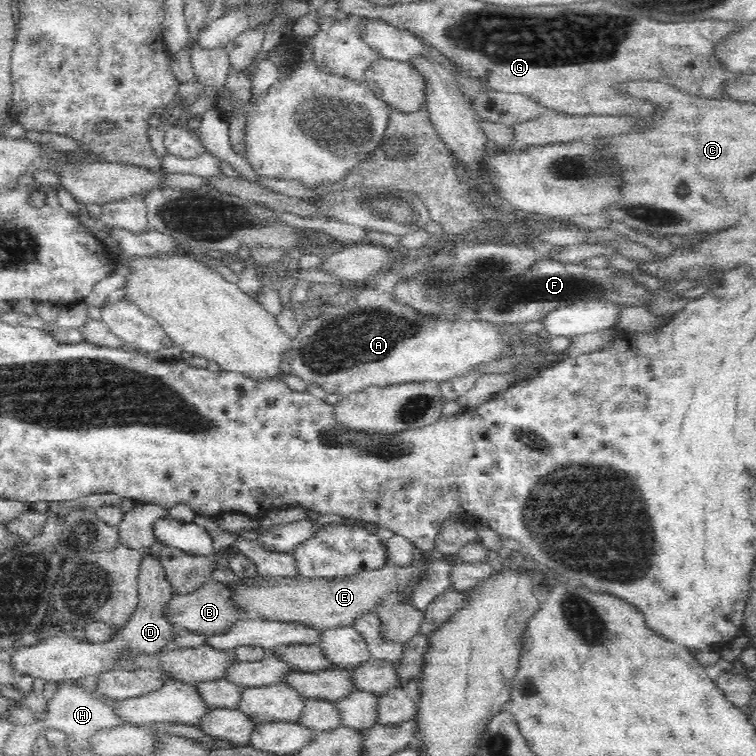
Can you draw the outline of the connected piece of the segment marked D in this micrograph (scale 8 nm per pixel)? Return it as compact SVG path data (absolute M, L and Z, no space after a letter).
M144 550L139 570L138 591L139 603L135 611L114 638L108 642L80 642L72 636L60 634L56 638L42 640L38 646L18 648L14 654L14 666L18 674L26 672L32 678L45 678L48 682L78 681L85 676L98 677L100 673L114 668L130 667L140 654L160 657L166 649L174 648L174 635L178 628L167 617L167 606L176 594L165 575L160 559L148 555L148 550Z

